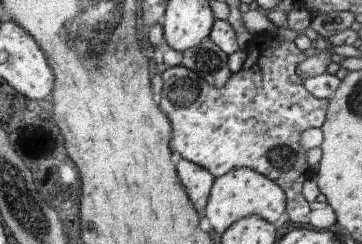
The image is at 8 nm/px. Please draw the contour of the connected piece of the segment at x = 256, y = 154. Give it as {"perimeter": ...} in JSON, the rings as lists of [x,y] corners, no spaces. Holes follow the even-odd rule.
{"perimeter":[[[270,32],[259,35],[256,46],[247,49],[243,69],[232,74],[220,89],[209,85],[200,74],[186,66],[164,71],[160,105],[166,109],[172,123],[170,147],[186,161],[208,169],[215,179],[248,167],[277,182],[288,198],[286,215],[290,222],[305,226],[310,207],[302,197],[302,183],[308,179],[308,163],[300,137],[304,131],[325,124],[324,113],[328,113],[329,100],[310,94],[297,75],[298,65],[306,59],[304,51],[292,41],[280,41],[278,45],[279,35],[270,35]],[[266,41],[272,41],[268,47],[274,49],[264,49]],[[262,51],[270,51],[266,53],[266,65]]]}

